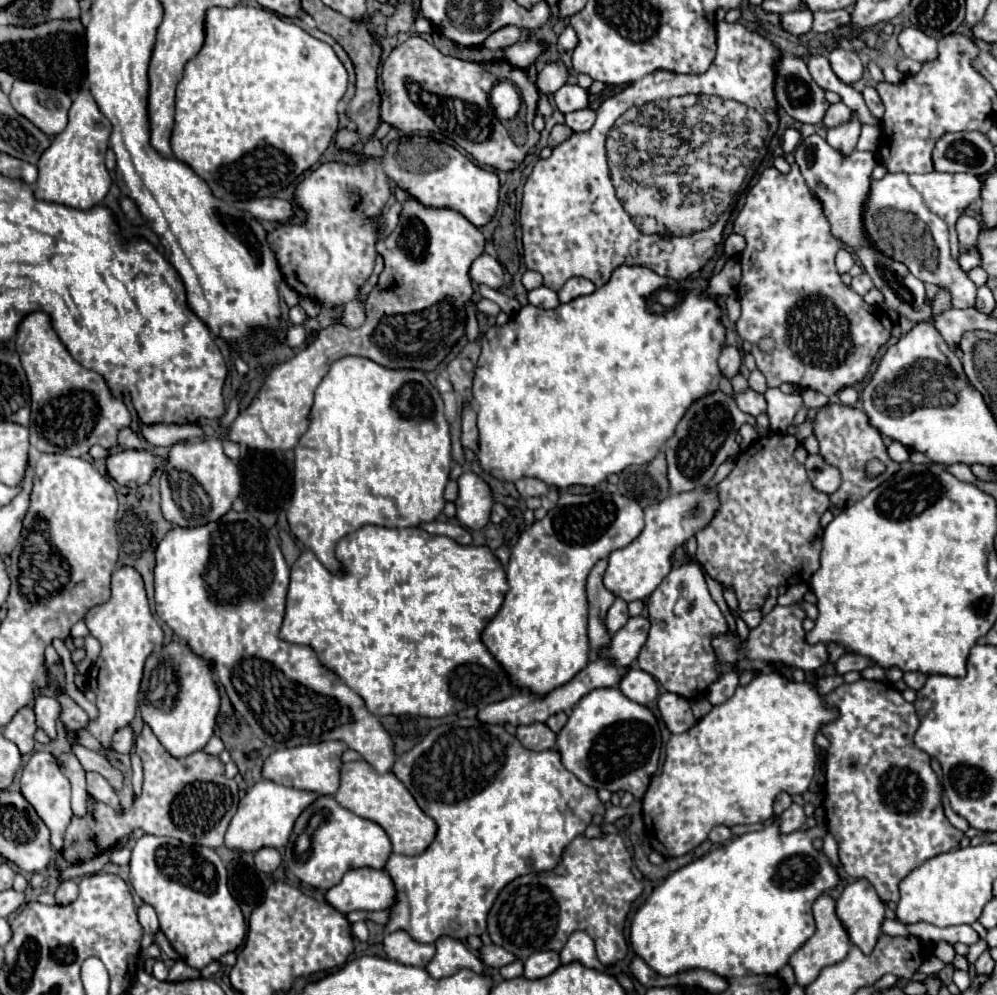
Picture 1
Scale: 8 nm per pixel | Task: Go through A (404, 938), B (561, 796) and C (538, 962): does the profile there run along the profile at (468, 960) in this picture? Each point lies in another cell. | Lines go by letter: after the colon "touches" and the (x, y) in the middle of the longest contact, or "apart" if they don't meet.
A: touches (433, 955)
B: touches (451, 937)
C: apart

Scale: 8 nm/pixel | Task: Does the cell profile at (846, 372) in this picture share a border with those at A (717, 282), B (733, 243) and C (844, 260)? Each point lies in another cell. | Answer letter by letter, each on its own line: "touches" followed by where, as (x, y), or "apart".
A: touches (740, 275)
B: touches (745, 241)
C: touches (835, 264)

